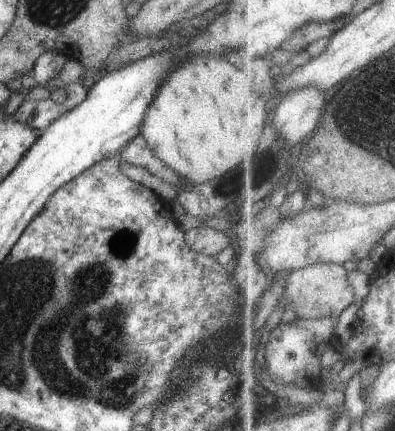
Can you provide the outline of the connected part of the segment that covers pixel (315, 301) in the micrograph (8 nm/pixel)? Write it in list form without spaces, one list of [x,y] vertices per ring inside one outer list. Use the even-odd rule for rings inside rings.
[[[344,264],[310,265],[303,269],[296,269],[287,277],[289,279],[287,296],[294,303],[296,314],[300,317],[307,319],[336,318],[357,300],[357,290],[351,281],[351,272],[348,272]]]

